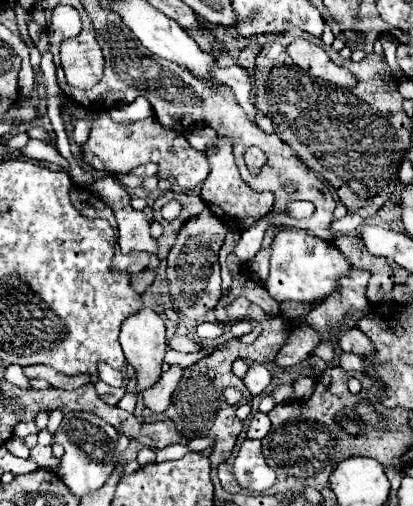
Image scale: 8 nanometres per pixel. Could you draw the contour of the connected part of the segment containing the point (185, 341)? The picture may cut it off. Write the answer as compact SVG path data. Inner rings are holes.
M175 336L169 346L171 346L173 350L177 350L177 352L187 352L187 354L201 350L201 344L199 344L199 342L193 342L193 340L189 340L189 338L179 338L179 336Z

